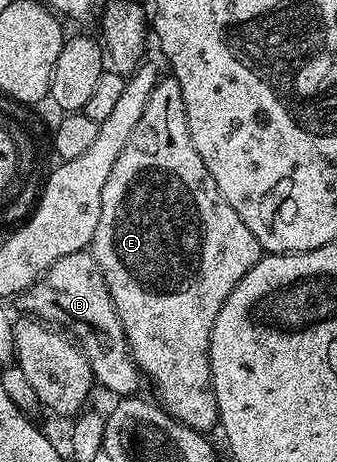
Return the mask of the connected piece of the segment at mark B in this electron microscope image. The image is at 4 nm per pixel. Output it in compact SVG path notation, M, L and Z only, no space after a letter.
M90 251L65 254L65 258L53 262L46 274L23 293L21 303L27 311L24 313L58 326L79 345L79 349L87 355L91 375L98 387L100 384L115 398L130 397L138 393L135 391L139 387L144 387L145 377L131 356L127 335L123 332L117 310L105 286L103 271L91 257Z

